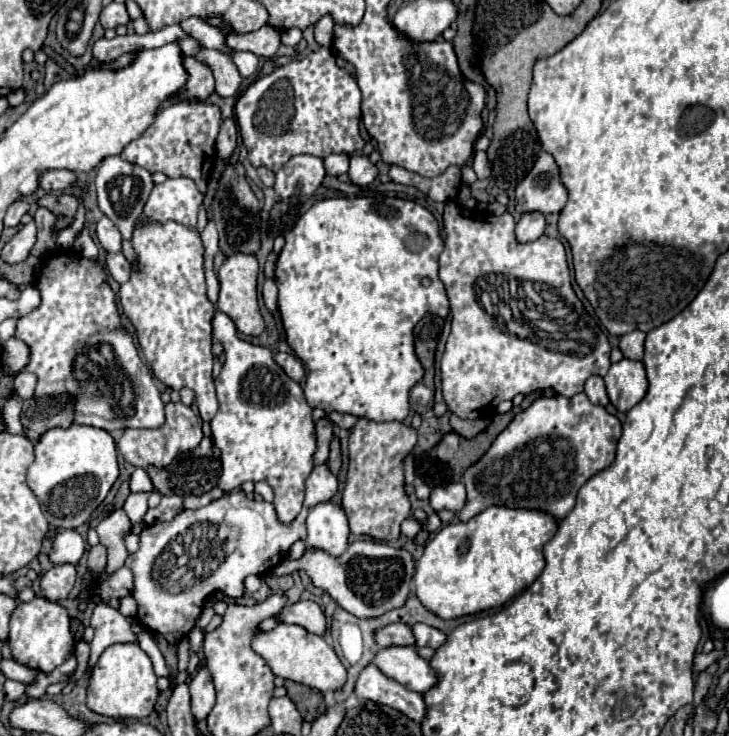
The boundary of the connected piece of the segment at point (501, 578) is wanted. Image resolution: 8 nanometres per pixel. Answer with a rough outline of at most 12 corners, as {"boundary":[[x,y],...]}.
{"boundary":[[486,507],[424,547],[414,591],[456,619],[544,569],[558,521]]}

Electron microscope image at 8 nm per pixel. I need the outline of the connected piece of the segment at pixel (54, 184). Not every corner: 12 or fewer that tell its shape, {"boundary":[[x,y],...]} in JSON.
{"boundary":[[46,171],[40,187],[48,193],[74,187],[78,177],[72,171]]}

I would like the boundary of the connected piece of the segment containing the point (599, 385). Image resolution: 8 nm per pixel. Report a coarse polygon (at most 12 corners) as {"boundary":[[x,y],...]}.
{"boundary":[[594,375],[584,393],[594,405],[608,405],[604,379]]}

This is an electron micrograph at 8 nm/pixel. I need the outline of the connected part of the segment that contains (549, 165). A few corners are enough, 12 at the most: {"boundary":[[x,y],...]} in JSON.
{"boundary":[[542,153],[516,187],[520,213],[558,213],[568,201],[560,169]]}

